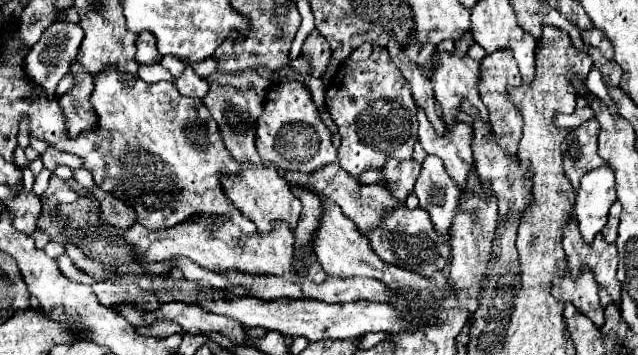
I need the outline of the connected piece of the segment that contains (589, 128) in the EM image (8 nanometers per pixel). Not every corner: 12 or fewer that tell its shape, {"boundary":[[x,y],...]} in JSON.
{"boundary":[[598,121],[572,129],[562,143],[564,173],[578,189],[606,161],[596,151]]}

